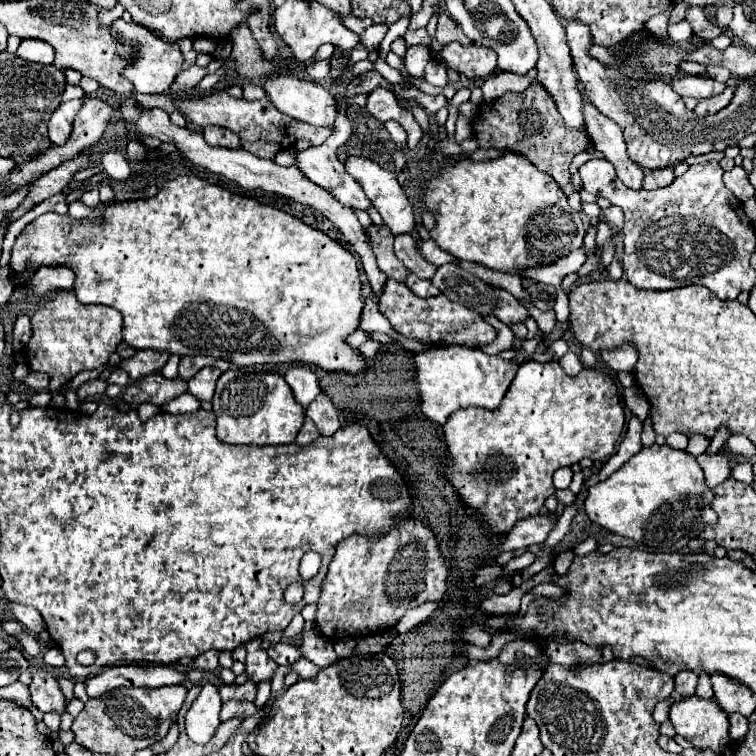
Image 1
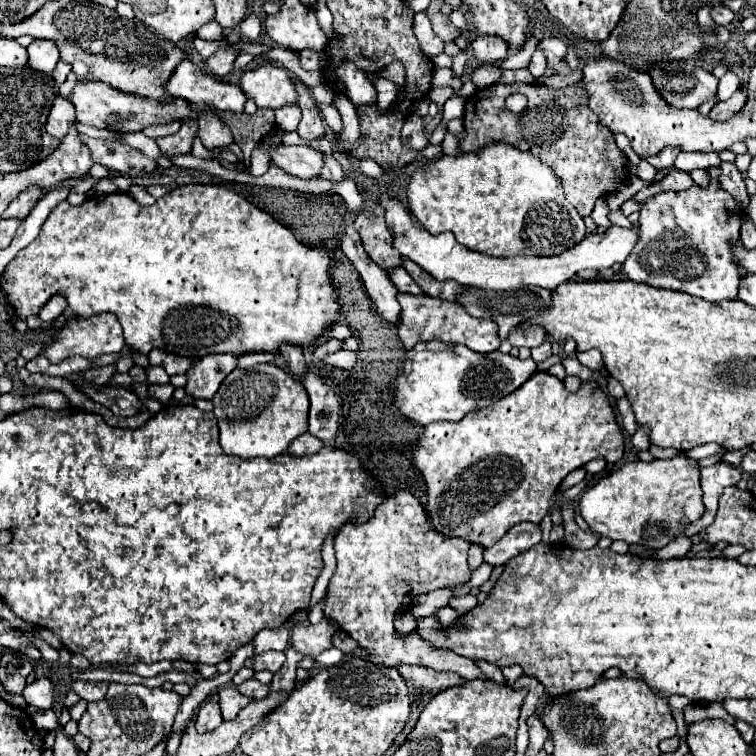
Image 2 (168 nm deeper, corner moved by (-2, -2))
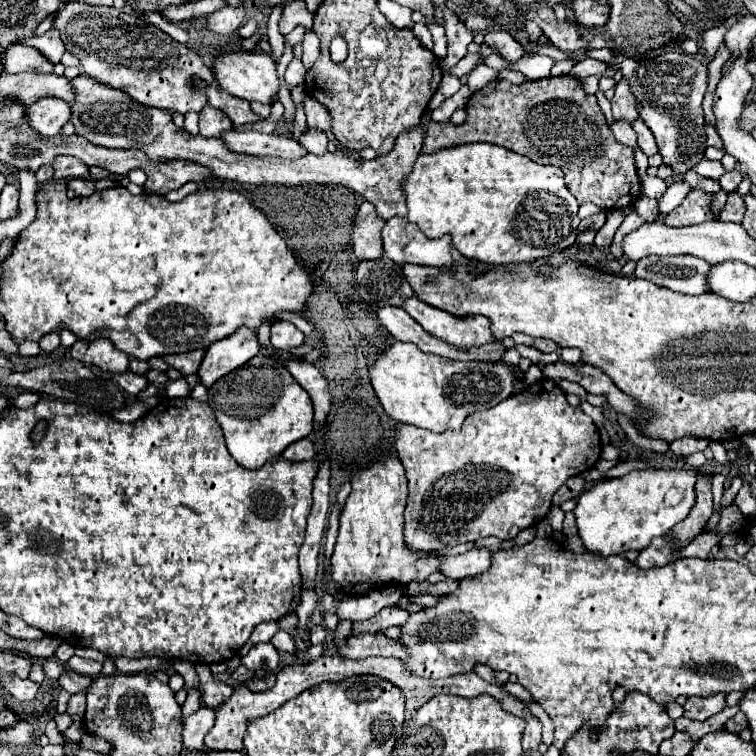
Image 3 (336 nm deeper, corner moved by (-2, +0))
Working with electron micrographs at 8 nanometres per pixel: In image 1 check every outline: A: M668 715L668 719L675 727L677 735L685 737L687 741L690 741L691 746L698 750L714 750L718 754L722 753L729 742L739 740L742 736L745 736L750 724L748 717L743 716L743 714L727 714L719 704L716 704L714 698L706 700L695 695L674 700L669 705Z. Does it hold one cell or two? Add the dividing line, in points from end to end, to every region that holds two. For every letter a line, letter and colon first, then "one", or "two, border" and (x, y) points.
A: two, border (728, 714), (728, 737), (730, 741)

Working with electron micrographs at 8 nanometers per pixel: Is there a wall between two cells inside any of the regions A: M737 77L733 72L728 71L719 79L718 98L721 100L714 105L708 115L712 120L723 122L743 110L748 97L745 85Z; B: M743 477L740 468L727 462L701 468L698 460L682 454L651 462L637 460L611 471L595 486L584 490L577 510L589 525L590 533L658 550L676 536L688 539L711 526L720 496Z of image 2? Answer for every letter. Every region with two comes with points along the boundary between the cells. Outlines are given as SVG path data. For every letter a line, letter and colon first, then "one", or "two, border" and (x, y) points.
A: two, border (744, 85), (740, 86), (729, 97), (721, 100)
B: two, border (700, 467), (699, 485), (704, 511), (701, 517), (695, 519), (684, 530), (684, 535)

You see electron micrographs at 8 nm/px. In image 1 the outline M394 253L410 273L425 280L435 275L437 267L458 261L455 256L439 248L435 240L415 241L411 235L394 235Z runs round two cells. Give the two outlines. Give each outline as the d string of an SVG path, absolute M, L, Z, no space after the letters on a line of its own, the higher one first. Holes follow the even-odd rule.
M394 235L394 253L410 273L419 278L430 280L437 271L437 267L421 256L417 249L417 242L411 235Z
M422 240L417 242L417 249L425 260L429 261L435 267L444 266L448 263L456 263L458 261L455 256L445 252L445 249L439 248L435 240Z

